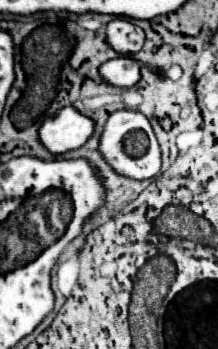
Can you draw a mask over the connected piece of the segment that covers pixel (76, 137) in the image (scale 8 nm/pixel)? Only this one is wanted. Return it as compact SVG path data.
M63 107L53 117L45 119L39 129L41 143L51 153L65 153L79 149L95 131L95 121L75 107Z

